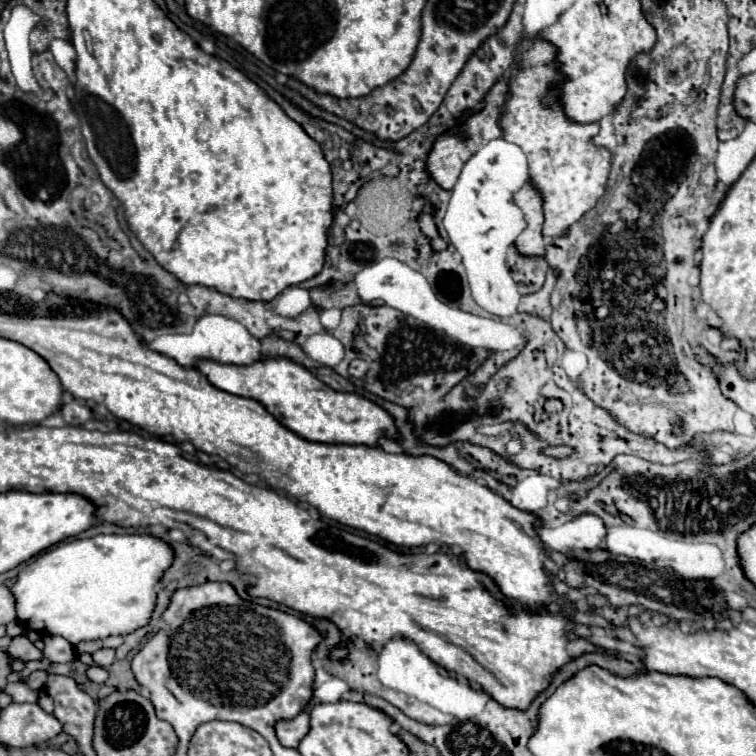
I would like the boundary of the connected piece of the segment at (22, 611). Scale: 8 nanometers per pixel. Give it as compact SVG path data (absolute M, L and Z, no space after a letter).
M100 534L56 544L32 558L12 586L18 622L38 634L64 636L70 644L130 634L150 622L156 586L172 562L170 544L150 534Z

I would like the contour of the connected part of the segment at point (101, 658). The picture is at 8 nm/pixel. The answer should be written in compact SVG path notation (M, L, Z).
M104 648L104 650L94 652L94 664L96 664L96 666L108 668L114 660L116 660L116 652L114 652L114 650L110 650L110 648Z

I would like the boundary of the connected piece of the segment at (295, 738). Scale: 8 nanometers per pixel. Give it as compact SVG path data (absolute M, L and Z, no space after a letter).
M302 712L294 720L280 720L276 724L276 736L282 746L298 748L300 740L310 732L310 714Z

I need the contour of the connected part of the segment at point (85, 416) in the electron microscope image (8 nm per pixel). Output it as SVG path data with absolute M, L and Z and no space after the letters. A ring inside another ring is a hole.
M72 400L70 404L64 404L60 412L62 412L66 424L70 424L70 426L82 426L88 420L92 420L92 410L82 400Z

